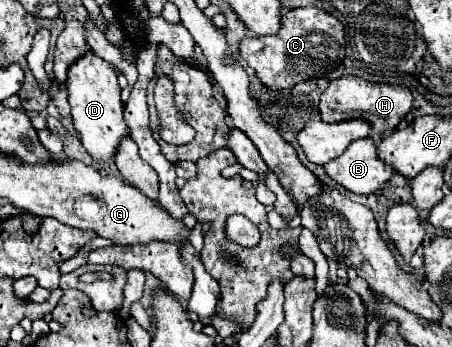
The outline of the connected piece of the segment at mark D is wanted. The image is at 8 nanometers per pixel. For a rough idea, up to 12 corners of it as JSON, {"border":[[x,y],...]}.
{"border":[[96,53],[66,79],[72,125],[96,163],[130,135],[114,67]]}

